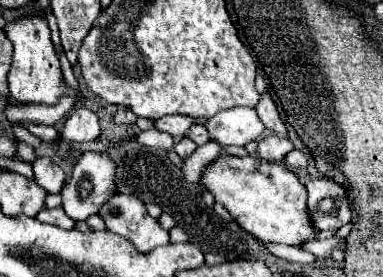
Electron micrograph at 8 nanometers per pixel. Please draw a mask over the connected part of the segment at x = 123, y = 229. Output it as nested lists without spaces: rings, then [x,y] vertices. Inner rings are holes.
[[[115,194],[109,198],[99,216],[109,232],[127,238],[139,252],[153,250],[169,242],[169,232],[159,226],[159,222],[147,214],[145,204],[129,194]]]

